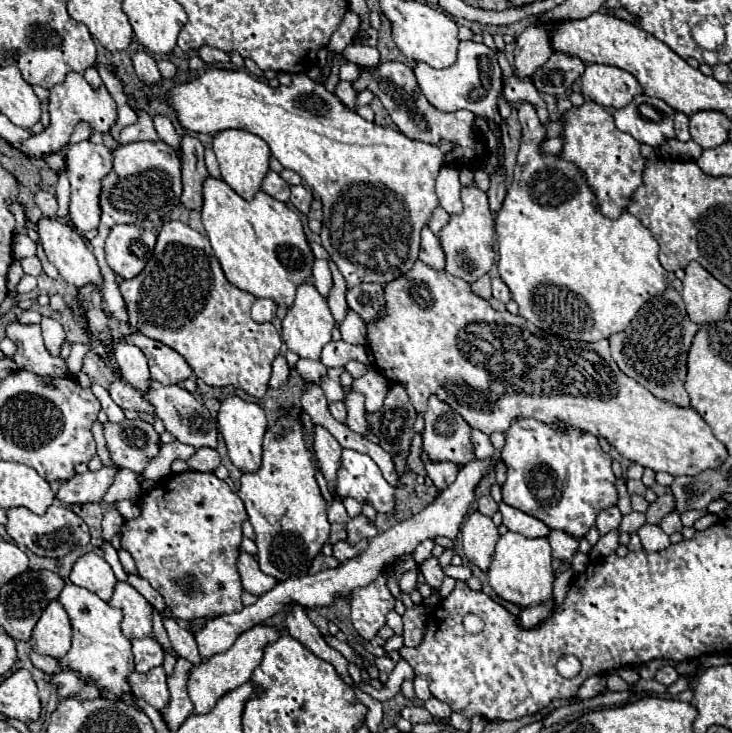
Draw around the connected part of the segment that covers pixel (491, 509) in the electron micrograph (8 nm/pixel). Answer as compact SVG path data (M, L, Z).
M485 495L485 497L479 499L479 507L477 507L477 509L479 509L483 515L489 515L489 517L491 517L491 515L499 509L499 505L493 501L491 495Z

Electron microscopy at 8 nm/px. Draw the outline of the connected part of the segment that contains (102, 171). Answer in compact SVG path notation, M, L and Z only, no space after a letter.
M81 141L77 145L69 145L67 151L67 175L71 181L71 203L69 203L69 217L79 233L95 229L101 221L101 181L105 175L113 171L113 151L107 149L103 143L95 145L91 141Z

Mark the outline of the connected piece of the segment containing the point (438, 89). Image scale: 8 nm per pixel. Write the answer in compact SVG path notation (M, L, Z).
M461 41L457 52L457 61L447 69L433 69L427 63L417 61L413 67L417 85L425 99L439 111L459 111L469 109L471 113L485 117L485 121L499 121L497 113L497 97L501 95L501 69L495 53L475 41Z

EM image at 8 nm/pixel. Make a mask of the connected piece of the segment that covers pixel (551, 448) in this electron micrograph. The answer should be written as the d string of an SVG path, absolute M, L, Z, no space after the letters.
M519 417L505 431L501 459L507 465L503 501L545 521L551 529L583 537L595 525L597 513L617 503L611 457L599 447L595 435L579 427L563 421L547 425L531 417Z

